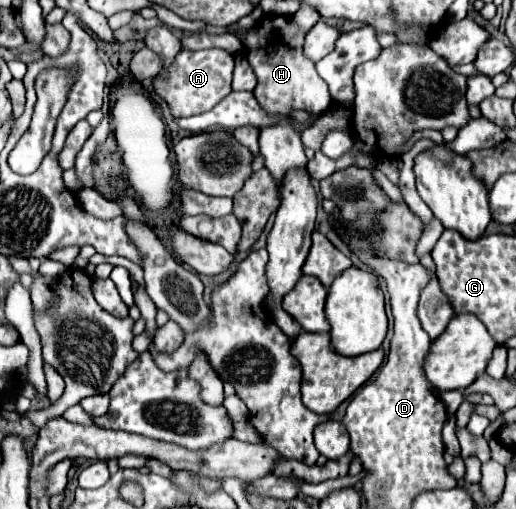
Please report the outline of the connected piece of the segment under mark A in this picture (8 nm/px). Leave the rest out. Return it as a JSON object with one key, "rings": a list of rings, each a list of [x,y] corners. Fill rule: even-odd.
{"rings":[[[210,48],[210,50],[182,50],[178,58],[170,64],[170,70],[166,74],[158,74],[152,80],[154,94],[166,100],[170,106],[172,116],[194,116],[208,112],[214,108],[226,94],[232,92],[232,70],[234,70],[234,58],[226,50]]]}

